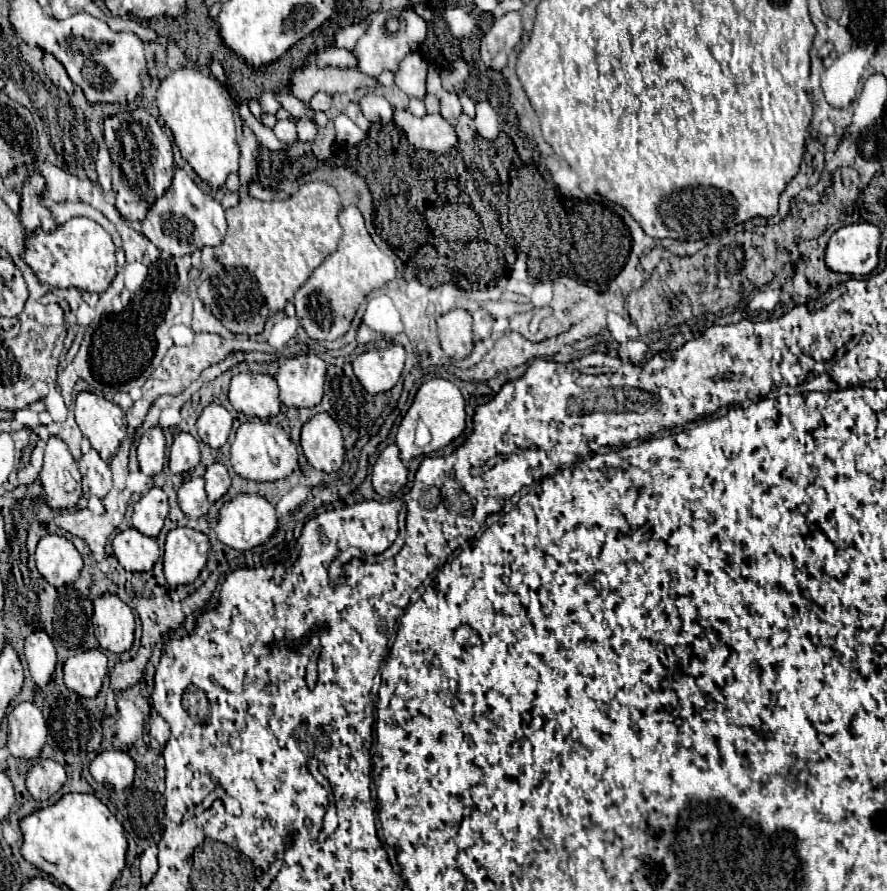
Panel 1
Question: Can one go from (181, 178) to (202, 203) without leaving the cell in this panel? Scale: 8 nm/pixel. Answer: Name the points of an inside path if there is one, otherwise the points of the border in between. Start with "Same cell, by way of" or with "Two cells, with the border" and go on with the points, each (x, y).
Same cell, by way of (192, 190)

